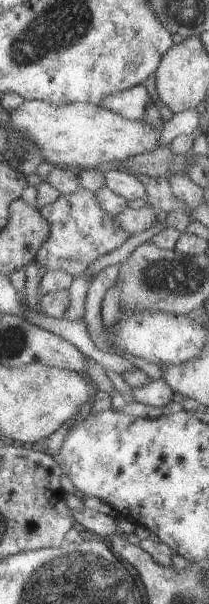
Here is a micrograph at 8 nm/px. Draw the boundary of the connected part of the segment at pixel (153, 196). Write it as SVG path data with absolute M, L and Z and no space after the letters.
M135 175L135 179L141 181L146 187L145 199L158 212L167 211L169 213L173 210L185 209L191 214L193 209L188 208L183 201L177 199L177 196L170 187L168 179L151 178L147 177L147 175Z

